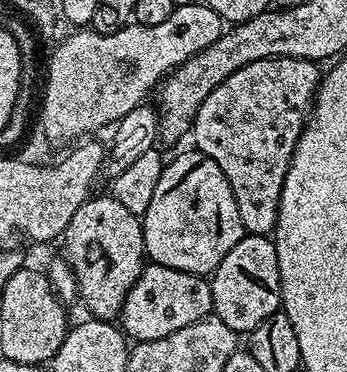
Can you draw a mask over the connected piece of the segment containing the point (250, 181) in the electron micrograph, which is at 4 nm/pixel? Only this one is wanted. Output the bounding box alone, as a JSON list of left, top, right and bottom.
[193,58,319,236]

